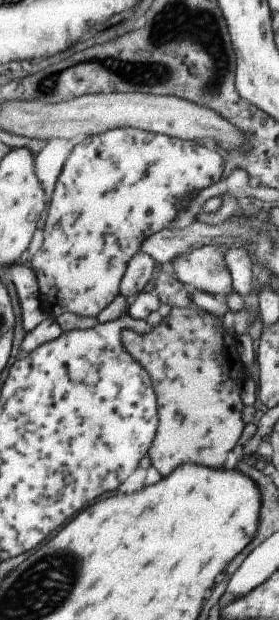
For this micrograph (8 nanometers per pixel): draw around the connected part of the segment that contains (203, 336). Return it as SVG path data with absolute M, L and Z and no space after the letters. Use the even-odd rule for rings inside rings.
M193 303L190 306L171 306L160 324L148 333L137 334L130 330L121 333L121 344L132 359L146 372L155 393L157 426L148 446L152 466L161 477L167 476L177 465L198 464L209 468L222 468L228 451L242 435L240 418L243 404L240 392L246 380L246 370L236 354L233 338L236 333L228 331L221 318L207 313Z

